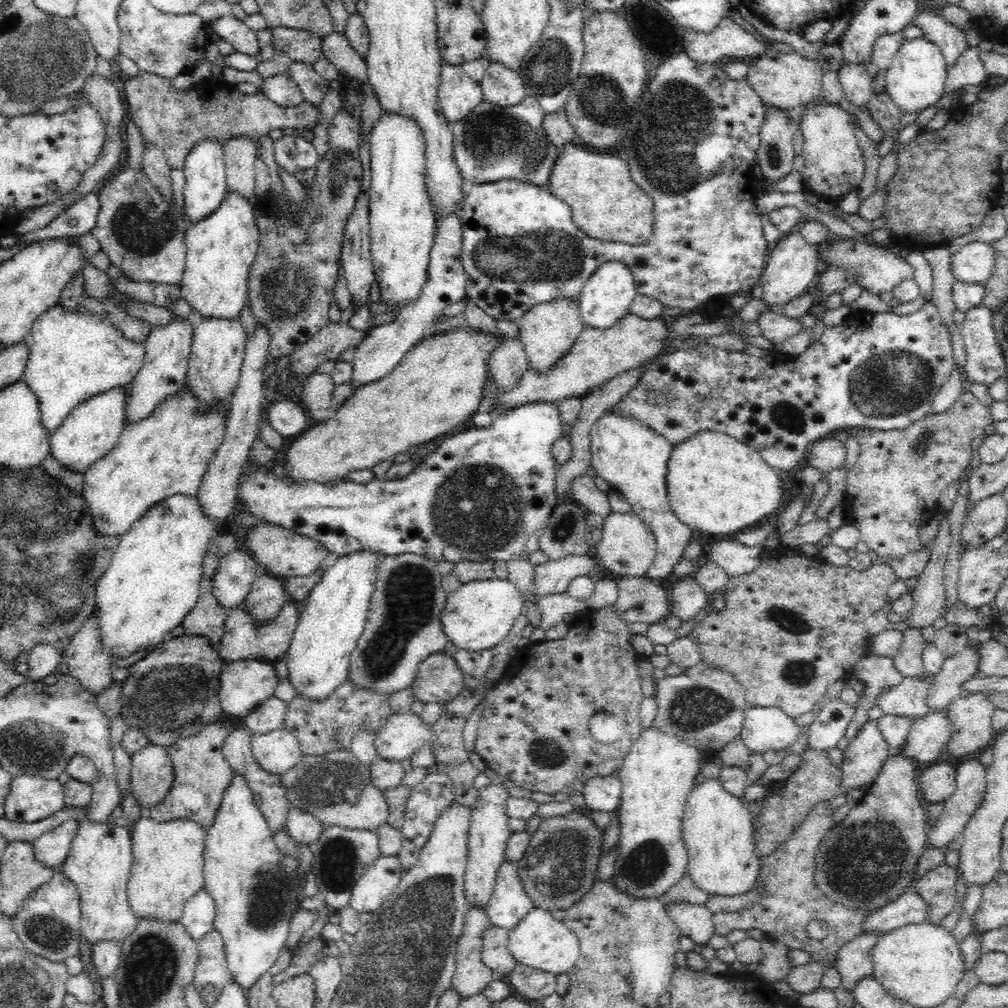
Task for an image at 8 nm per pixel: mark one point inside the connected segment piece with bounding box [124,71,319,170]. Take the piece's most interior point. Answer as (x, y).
(173, 119)

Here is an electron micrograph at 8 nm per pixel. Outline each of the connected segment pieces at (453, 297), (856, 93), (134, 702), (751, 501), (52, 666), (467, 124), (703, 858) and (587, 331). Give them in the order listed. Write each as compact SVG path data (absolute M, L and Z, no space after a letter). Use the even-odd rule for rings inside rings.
M451 210L442 215L436 223L434 240L429 252L426 280L416 298L410 299L395 313L392 322L386 322L371 328L364 341L358 346L358 352L353 361L354 371L350 382L355 384L355 390L376 382L398 366L404 356L414 349L425 337L426 330L440 318L446 306L458 302L466 294L466 269L462 264L462 219L459 210Z
M846 61L837 70L837 73L848 101L858 108L863 108L870 98L874 80L872 76L868 75L864 63Z
M186 632L179 637L175 635L167 637L156 646L154 651L130 666L130 678L126 678L123 683L122 696L120 696L121 711L128 719L128 726L146 731L150 742L167 747L177 738L196 734L207 722L218 720L223 712L218 694L220 674L225 663L217 647L212 645L208 637Z
M699 430L696 434L690 436L690 438L686 438L685 441L673 445L672 453L670 454L670 458L668 458L666 484L672 512L680 519L680 522L683 522L691 529L708 532L708 534L732 534L733 532L740 532L742 528L752 526L758 520L766 520L770 514L774 514L778 510L778 505L780 504L781 491L778 471L766 464L760 457L760 454L750 445L740 442L736 438L718 430Z
M48 642L34 644L28 652L28 681L40 681L46 675L56 673L56 668L63 663L63 652Z
M526 95L518 104L505 107L482 101L461 122L450 125L453 157L465 183L484 184L516 179L536 186L546 186L560 149L550 141L543 126L544 118L539 102Z
M719 776L705 778L690 789L682 835L689 858L686 874L700 889L714 895L737 895L757 882L762 858L755 852L752 824L741 798L726 791Z
M629 312L614 322L610 328L604 330L586 325L564 358L560 358L546 372L539 372L529 367L508 392L499 390L494 375L488 374L484 390L482 390L482 399L490 401L488 412L492 415L493 413L503 413L528 402L558 402L568 398L585 396L591 392L591 388L600 387L613 376L626 372L630 368L638 368L650 358L660 354L668 334L670 334L670 330L660 318L644 320Z

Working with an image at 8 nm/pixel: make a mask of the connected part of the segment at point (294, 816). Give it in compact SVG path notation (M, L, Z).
M298 806L289 811L285 826L292 840L306 845L316 842L325 830L323 821L318 816L313 816Z

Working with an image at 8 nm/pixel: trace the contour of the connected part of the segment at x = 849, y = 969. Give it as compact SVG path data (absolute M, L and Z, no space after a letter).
M864 930L838 952L834 960L834 967L842 973L844 988L851 990L858 980L872 975L874 972L873 949L882 936L881 932Z

